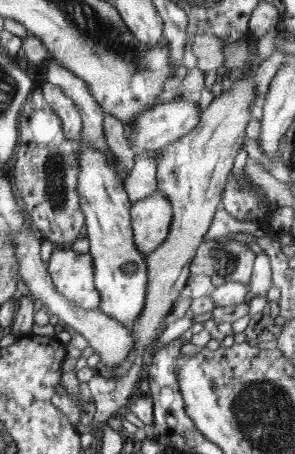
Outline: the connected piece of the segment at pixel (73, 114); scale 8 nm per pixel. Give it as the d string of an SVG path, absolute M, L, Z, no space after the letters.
M45 83L41 93L47 105L60 117L65 137L78 140L82 132L82 119L78 107L71 98L68 98L59 86Z

